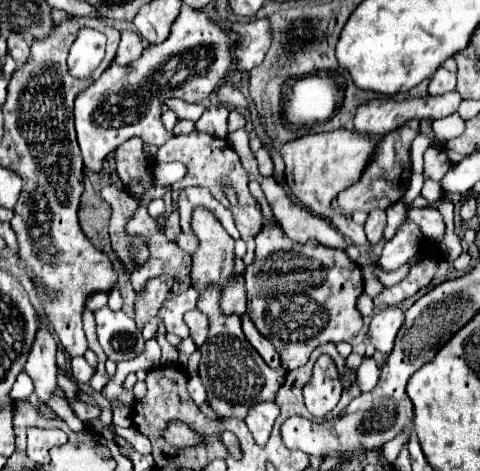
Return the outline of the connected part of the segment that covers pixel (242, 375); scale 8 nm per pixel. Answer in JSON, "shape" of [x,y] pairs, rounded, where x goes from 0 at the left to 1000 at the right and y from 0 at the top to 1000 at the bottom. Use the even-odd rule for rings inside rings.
{"shape":[[[435,607],[415,624],[410,654],[435,671],[435,713],[419,743],[415,803],[431,828],[431,858],[456,887],[510,887],[519,862],[552,849],[573,849],[577,828],[594,811],[590,781],[560,781],[535,743],[515,726],[502,701],[502,675],[494,667],[465,667],[456,637],[460,620],[452,607]]]}

